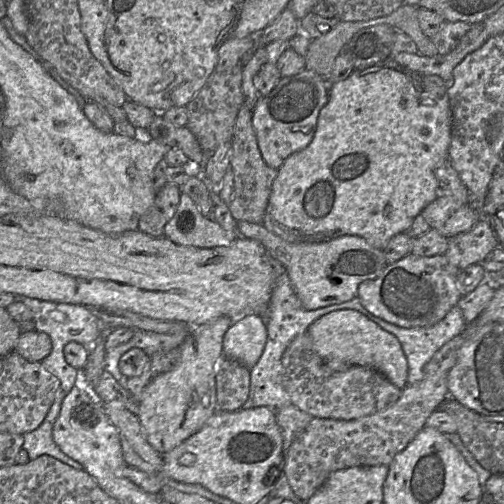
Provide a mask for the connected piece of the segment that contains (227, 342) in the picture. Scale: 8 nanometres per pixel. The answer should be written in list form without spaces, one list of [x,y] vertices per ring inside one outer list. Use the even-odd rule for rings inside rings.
[[[248,315],[234,321],[223,339],[224,356],[237,361],[249,370],[259,361],[267,340],[262,317]]]

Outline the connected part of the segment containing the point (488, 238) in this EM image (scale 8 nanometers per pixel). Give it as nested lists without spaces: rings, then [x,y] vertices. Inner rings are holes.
[[[484,218],[467,232],[449,239],[449,247],[444,255],[449,262],[460,270],[480,263],[492,250],[499,246],[499,241]]]

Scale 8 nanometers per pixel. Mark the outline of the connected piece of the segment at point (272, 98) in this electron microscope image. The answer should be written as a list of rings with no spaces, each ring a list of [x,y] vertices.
[[[305,68],[296,75],[282,77],[269,95],[258,99],[252,110],[252,123],[261,155],[269,167],[278,170],[290,155],[310,144],[320,110],[328,101],[329,89],[324,77]]]

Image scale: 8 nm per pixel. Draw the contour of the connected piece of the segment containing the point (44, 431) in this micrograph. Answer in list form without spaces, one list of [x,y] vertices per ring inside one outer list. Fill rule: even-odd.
[[[60,388],[42,424],[37,429],[23,435],[23,448],[27,451],[30,461],[47,455],[78,471],[86,471],[82,464],[63,453],[53,440],[53,426],[59,416],[61,404],[65,397],[66,393]]]

